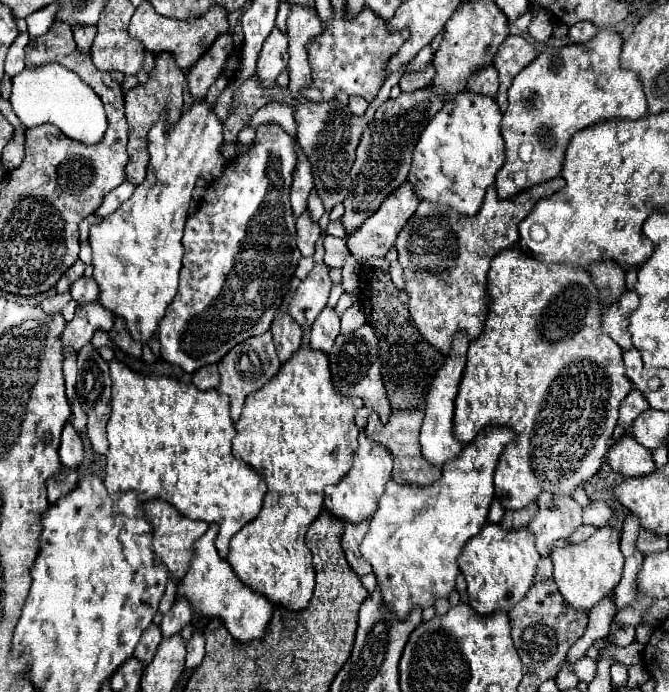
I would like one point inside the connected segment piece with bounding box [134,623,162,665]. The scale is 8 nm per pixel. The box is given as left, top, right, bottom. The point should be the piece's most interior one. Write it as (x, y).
(144, 651)

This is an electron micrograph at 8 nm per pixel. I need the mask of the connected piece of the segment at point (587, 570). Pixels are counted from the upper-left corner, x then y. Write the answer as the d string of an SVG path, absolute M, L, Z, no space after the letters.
M608 525L606 529L598 529L590 539L582 543L570 543L564 545L562 549L552 551L550 557L554 563L554 581L568 605L582 611L590 611L602 597L614 591L614 587L620 581L624 565L624 557L618 549L620 537L622 537L620 531Z

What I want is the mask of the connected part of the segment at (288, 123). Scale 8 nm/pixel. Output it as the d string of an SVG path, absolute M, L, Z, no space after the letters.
M270 101L270 103L266 103L264 107L260 107L260 109L254 113L250 125L258 127L258 125L262 125L262 123L276 123L276 125L280 125L282 129L286 129L292 137L296 135L294 111L292 111L292 107L288 107L288 105Z

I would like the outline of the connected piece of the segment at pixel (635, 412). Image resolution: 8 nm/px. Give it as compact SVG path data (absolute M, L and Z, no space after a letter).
M632 389L630 395L628 395L628 397L622 401L622 405L620 405L620 421L618 421L618 423L626 427L626 433L630 433L632 421L634 421L644 409L648 409L646 397L640 395L638 389Z

